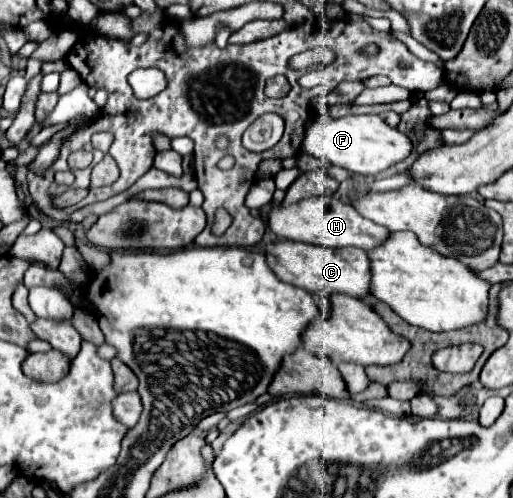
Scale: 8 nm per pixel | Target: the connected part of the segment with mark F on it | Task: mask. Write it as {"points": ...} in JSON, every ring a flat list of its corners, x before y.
{"points":[[327,105,319,107,315,121,307,121,301,147,305,153,325,159,331,165,345,167,357,175,377,175,383,169,407,159,413,149,409,137,399,129,389,127,379,115,345,115,335,119,329,115]]}

